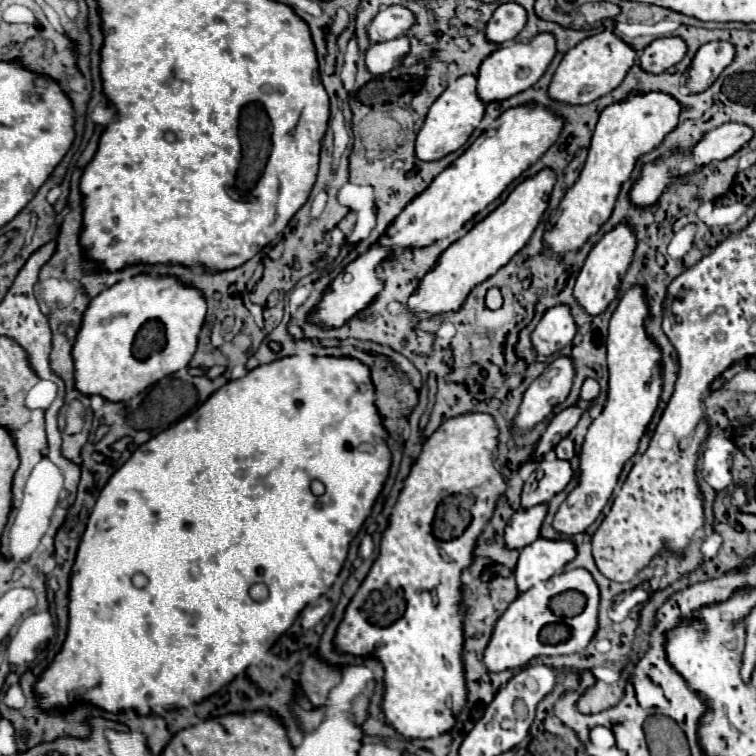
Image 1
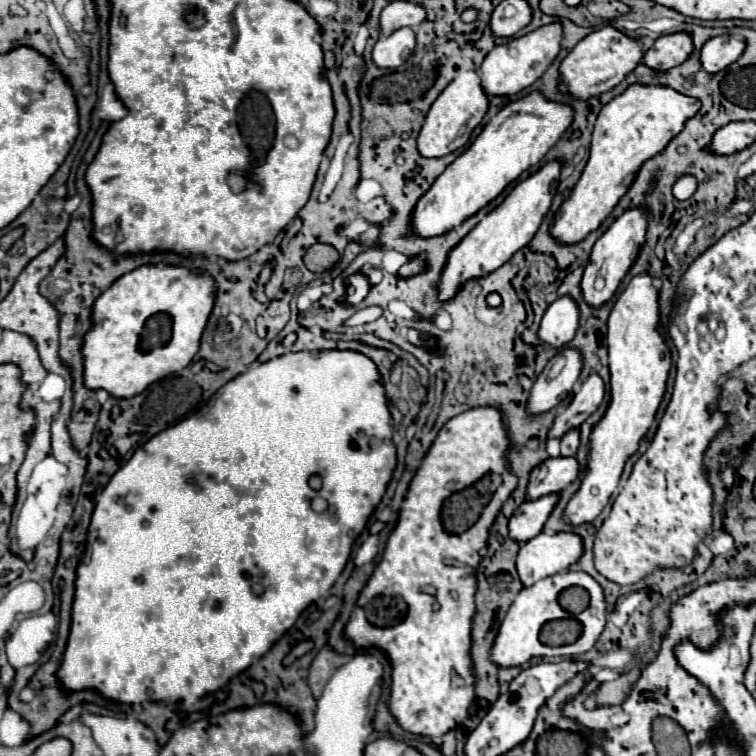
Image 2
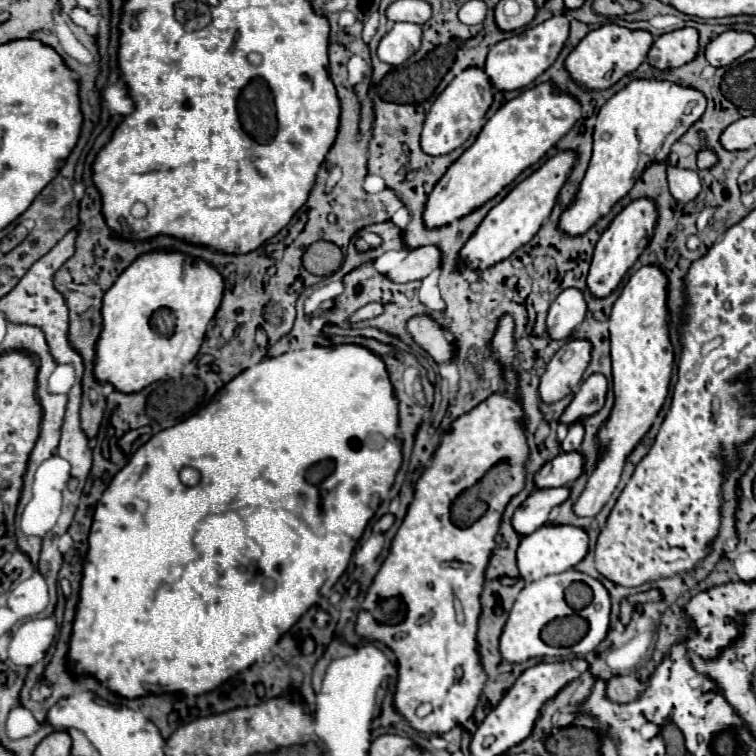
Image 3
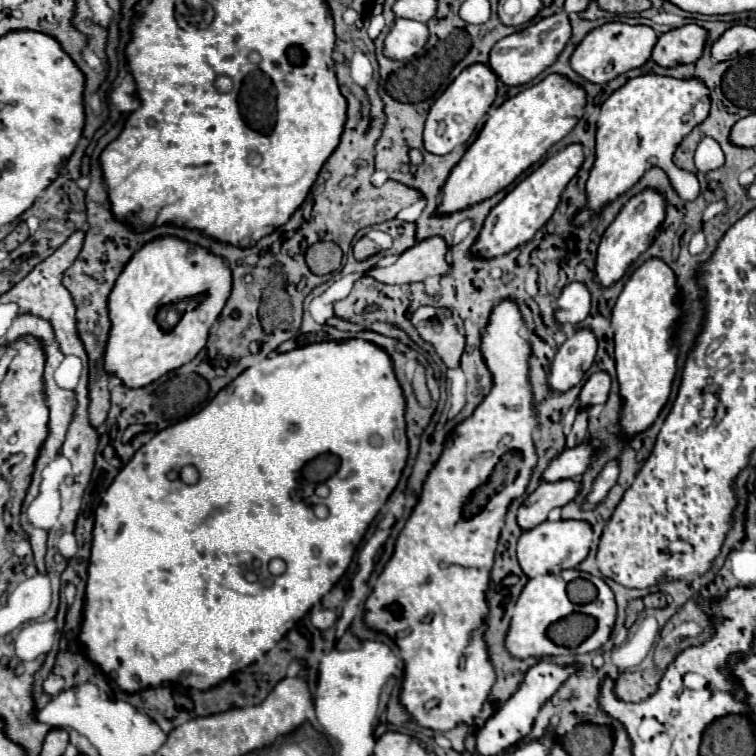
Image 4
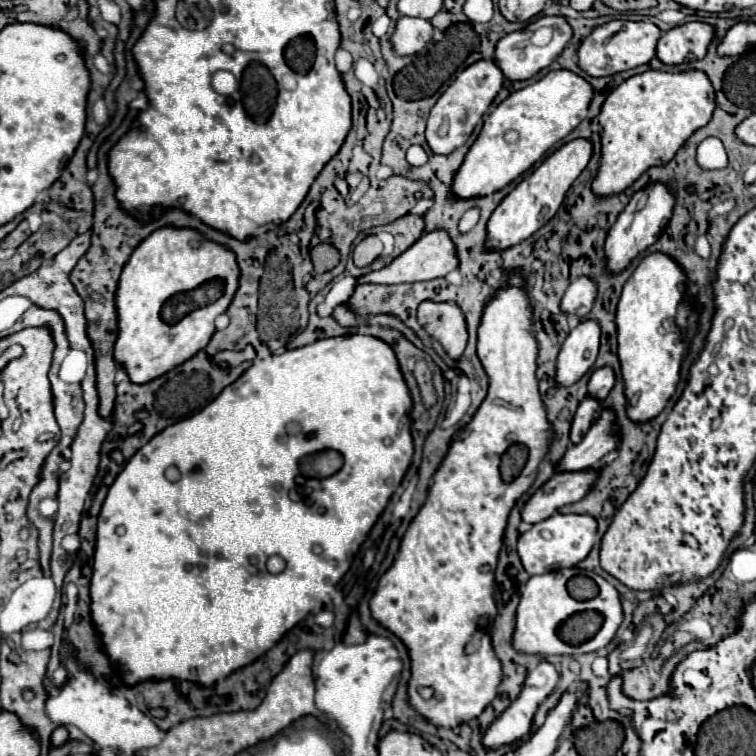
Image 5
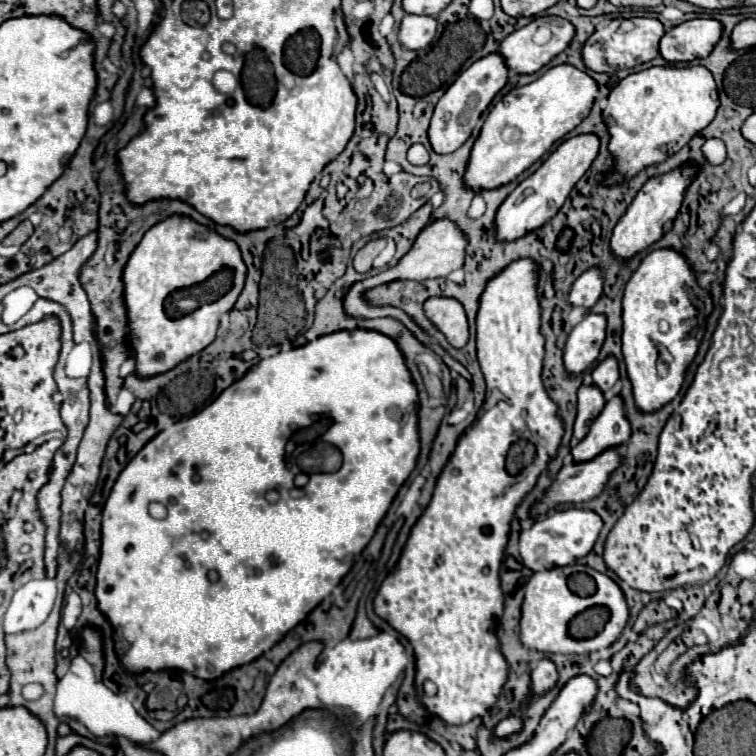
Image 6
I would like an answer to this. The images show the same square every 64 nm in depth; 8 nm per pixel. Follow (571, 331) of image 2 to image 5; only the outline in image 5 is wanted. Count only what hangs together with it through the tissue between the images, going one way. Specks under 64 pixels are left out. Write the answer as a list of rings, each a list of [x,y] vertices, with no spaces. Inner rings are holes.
[[[580,276],[568,286],[568,290],[560,302],[562,310],[564,312],[576,312],[580,318],[584,318],[592,310],[596,294],[598,294],[596,282],[590,280],[588,276]]]

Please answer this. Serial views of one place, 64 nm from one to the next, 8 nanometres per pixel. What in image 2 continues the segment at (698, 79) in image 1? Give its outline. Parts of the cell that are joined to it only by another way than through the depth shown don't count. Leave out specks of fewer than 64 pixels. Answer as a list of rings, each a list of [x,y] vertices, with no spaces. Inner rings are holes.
[[[730,34],[716,36],[716,38],[708,40],[702,48],[702,56],[700,56],[702,68],[708,70],[710,74],[716,74],[722,68],[726,68],[728,64],[732,64],[734,60],[738,60],[744,50],[746,50],[744,40],[738,40]]]

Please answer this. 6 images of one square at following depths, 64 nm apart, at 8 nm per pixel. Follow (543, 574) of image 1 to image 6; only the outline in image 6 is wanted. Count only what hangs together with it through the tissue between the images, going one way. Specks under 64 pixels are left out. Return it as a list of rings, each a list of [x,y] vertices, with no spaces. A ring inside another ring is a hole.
[[[568,508],[568,510],[552,510],[542,518],[536,518],[534,524],[520,534],[520,556],[528,568],[544,570],[544,568],[554,568],[554,566],[566,566],[572,560],[578,560],[586,556],[600,530],[602,530],[602,518],[592,512],[592,510],[582,510],[582,508]]]

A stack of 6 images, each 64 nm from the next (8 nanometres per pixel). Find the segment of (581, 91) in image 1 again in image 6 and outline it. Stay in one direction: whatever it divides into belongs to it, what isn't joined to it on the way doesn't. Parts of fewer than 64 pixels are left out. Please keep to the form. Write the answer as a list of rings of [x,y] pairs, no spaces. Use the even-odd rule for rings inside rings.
[[[632,18],[634,28],[630,32],[620,32],[622,20],[612,20],[606,28],[598,28],[584,44],[582,56],[586,68],[594,72],[608,72],[612,74],[614,70],[620,68],[634,68],[638,64],[650,62],[660,54],[660,38],[664,36],[664,24],[658,18]]]

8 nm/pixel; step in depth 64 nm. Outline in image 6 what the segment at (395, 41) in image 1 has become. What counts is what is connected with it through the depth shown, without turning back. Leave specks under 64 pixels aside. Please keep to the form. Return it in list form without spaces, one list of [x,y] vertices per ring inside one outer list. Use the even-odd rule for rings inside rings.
[[[406,14],[400,24],[398,38],[408,50],[420,50],[432,42],[432,38],[436,34],[436,26],[438,26],[436,16]]]

